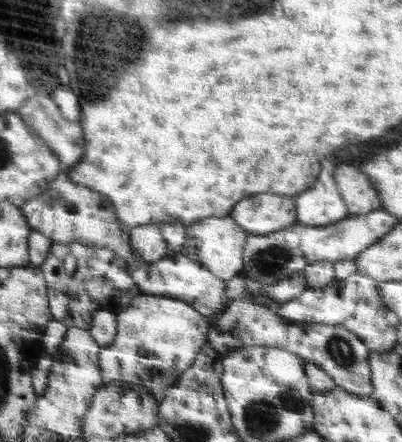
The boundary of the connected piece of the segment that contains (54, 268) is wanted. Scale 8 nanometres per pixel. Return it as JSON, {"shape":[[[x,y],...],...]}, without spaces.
{"shape":[[[51,241],[49,257],[39,269],[47,281],[52,318],[67,329],[88,330],[92,315],[98,310],[128,306],[136,295],[141,294],[123,259],[104,247]]]}

